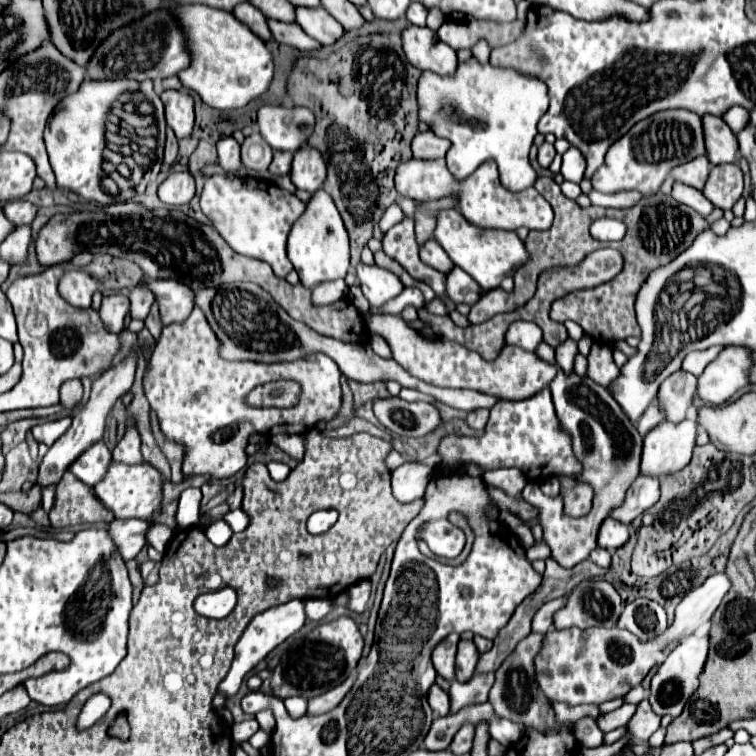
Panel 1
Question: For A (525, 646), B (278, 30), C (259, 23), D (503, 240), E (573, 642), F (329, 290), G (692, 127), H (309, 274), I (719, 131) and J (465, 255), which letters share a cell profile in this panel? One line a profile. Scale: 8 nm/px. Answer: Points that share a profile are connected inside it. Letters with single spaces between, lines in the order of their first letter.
A
B
C
D J
E
F
G
H
I

